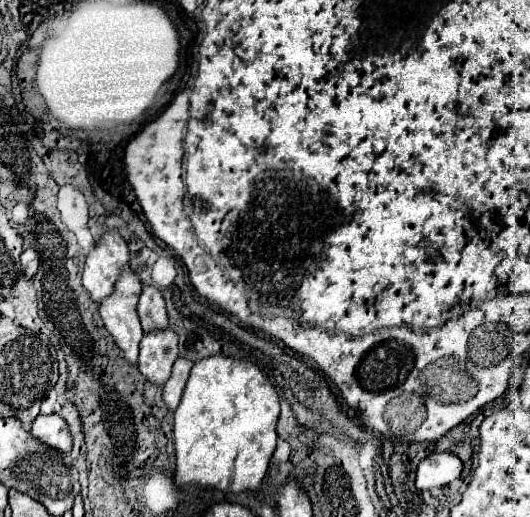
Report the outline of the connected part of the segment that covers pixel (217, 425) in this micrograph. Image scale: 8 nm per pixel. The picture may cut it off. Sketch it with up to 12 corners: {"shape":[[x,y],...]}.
{"shape":[[246,360],[194,364],[176,486],[256,490],[278,394]]}

